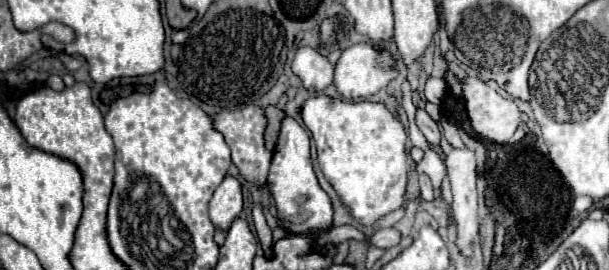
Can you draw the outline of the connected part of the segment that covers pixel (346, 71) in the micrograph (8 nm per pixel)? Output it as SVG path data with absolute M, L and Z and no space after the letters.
M361 42L361 44L353 44L347 50L343 50L341 58L335 64L335 88L337 92L347 98L347 100L363 100L367 96L377 94L381 88L385 88L391 80L395 78L395 66L393 60L389 56L387 50L377 52L371 44Z

